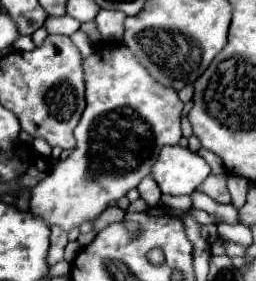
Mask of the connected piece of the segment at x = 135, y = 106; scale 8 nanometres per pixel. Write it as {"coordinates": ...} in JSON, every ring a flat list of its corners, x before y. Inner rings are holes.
{"coordinates":[[102,45,94,55,96,63,90,65,84,59,86,75,86,109,80,123,74,129,76,147,74,151,56,163,52,173,38,187,32,189,30,213,44,219,50,227,60,227,66,233,82,223,92,223,110,203,116,203,130,189,150,175,150,169,164,145,176,145,182,139,180,131,180,111,184,103,178,99,174,89,168,89,154,81,148,71,136,61,126,45]]}

